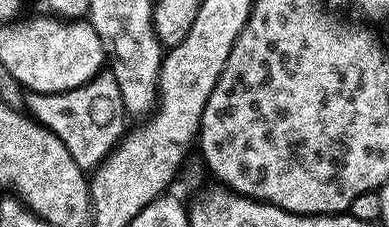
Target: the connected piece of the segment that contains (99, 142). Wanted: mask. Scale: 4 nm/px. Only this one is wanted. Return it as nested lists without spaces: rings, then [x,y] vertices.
[[[110,69],[99,71],[93,79],[78,85],[78,89],[58,93],[28,91],[24,107],[32,119],[57,135],[85,173],[100,166],[126,131],[122,89],[118,89],[118,81]]]

